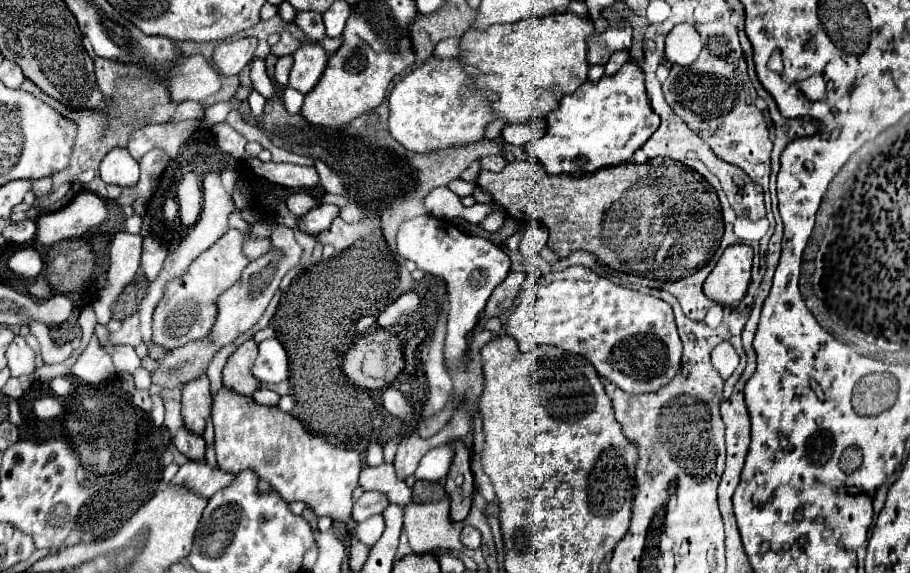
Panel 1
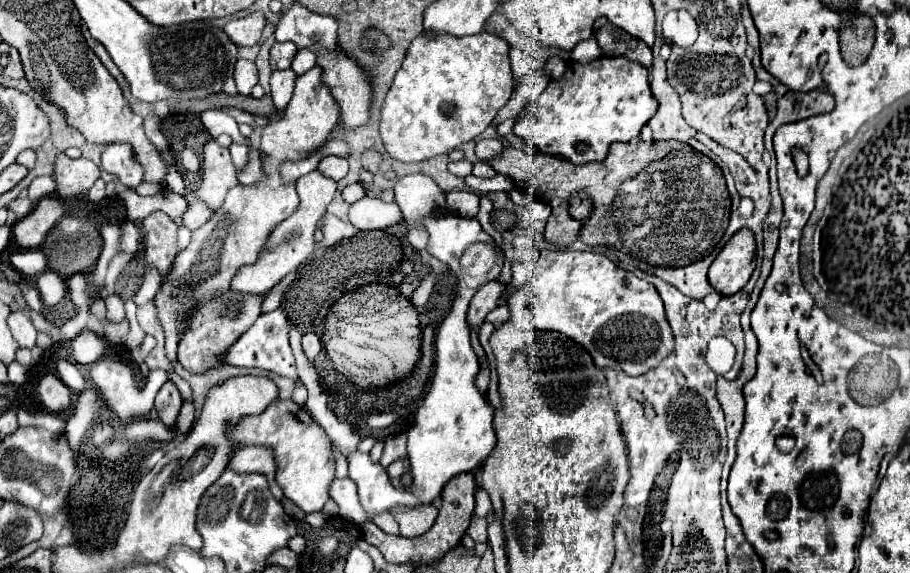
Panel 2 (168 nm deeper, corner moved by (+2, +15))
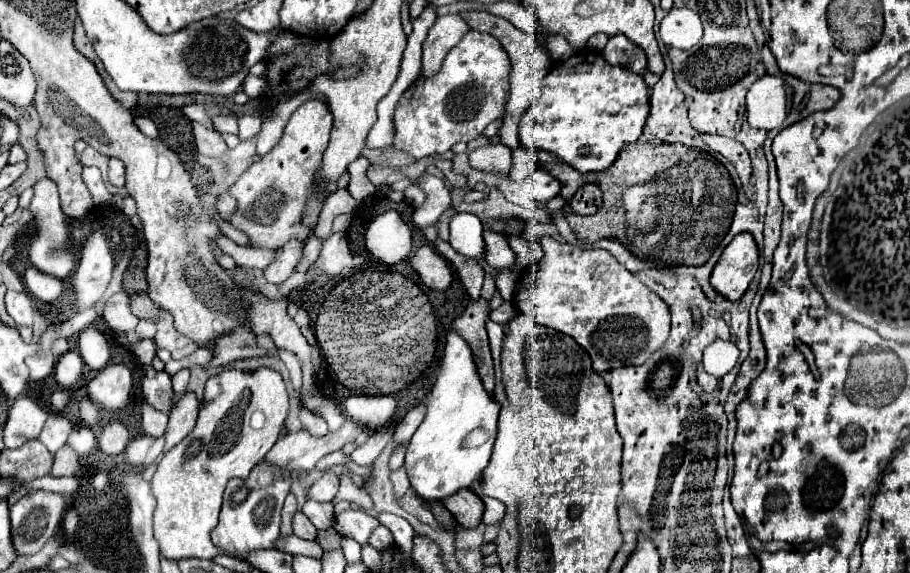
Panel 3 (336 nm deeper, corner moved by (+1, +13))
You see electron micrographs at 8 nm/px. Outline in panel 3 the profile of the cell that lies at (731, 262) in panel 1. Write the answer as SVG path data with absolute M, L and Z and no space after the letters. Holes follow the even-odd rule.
M740 232L718 258L710 276L712 288L728 300L740 300L758 270L758 248L750 232Z

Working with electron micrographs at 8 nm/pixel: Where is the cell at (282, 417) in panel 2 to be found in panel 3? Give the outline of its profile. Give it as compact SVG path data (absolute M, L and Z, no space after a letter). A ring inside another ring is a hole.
M306 500L302 510L304 510L304 514L308 514L308 518L312 520L312 524L316 524L318 530L328 530L336 522L336 518L334 518L334 504L330 504L330 502L322 504L322 502Z

